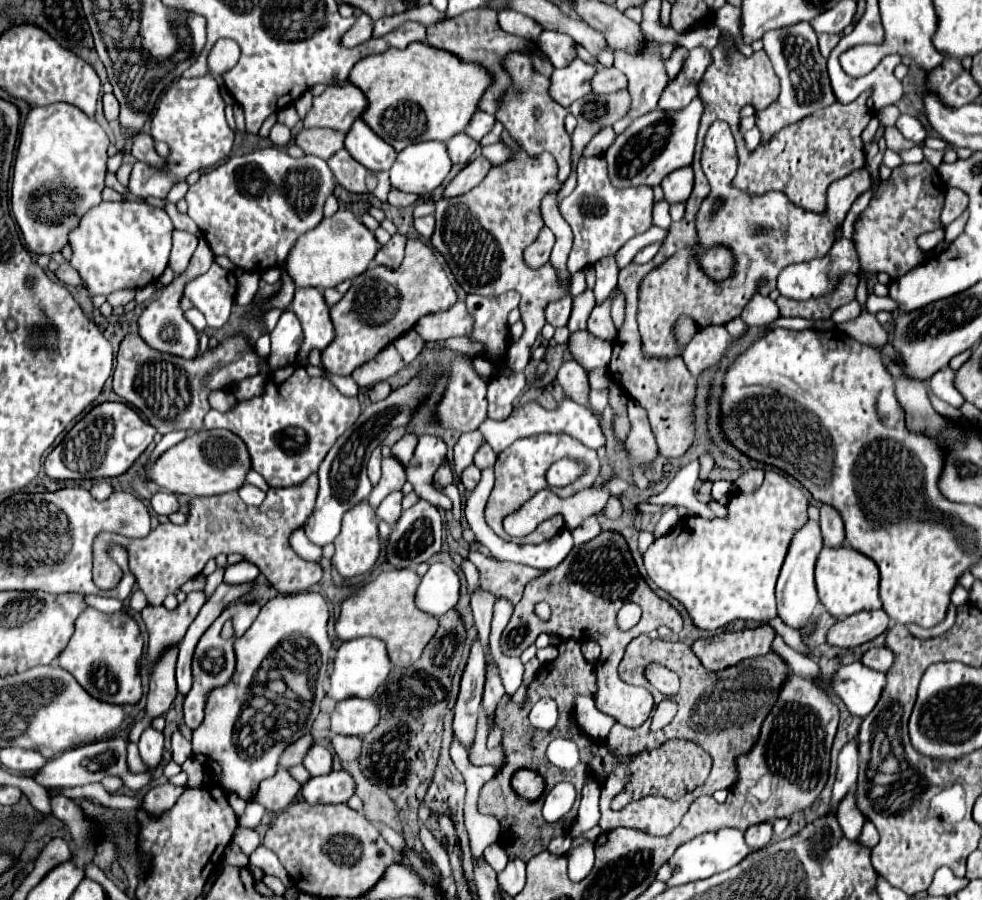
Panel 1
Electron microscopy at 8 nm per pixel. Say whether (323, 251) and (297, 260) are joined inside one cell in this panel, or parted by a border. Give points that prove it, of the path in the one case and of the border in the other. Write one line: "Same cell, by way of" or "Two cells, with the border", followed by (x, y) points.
Same cell, by way of (306, 248)

